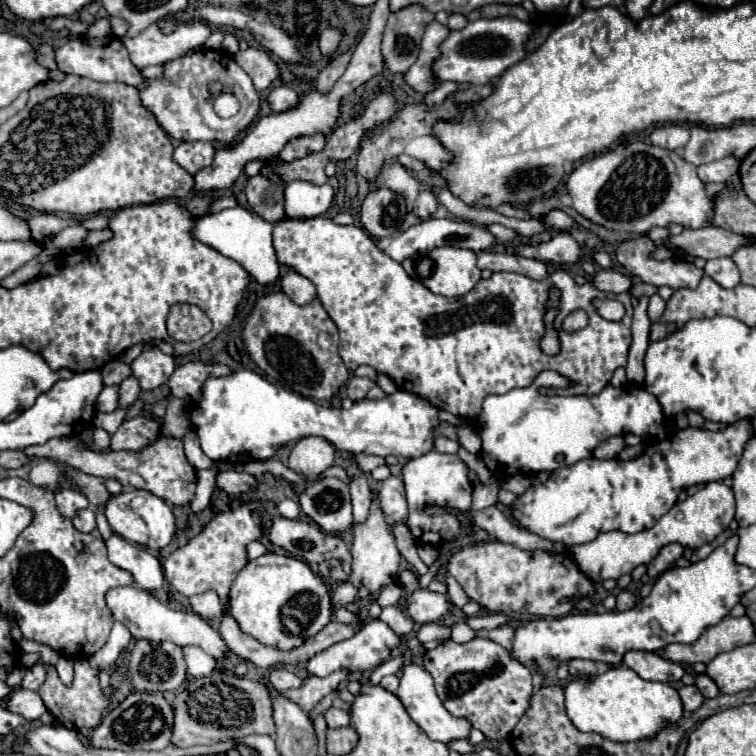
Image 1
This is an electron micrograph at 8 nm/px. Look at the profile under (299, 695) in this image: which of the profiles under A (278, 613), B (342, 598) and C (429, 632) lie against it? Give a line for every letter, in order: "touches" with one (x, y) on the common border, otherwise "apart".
A: apart
B: apart
C: apart

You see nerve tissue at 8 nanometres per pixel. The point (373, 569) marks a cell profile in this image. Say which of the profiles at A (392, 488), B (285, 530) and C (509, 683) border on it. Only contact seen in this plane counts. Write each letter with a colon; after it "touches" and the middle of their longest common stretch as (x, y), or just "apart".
A: touches (380, 503)
B: touches (350, 554)
C: apart

